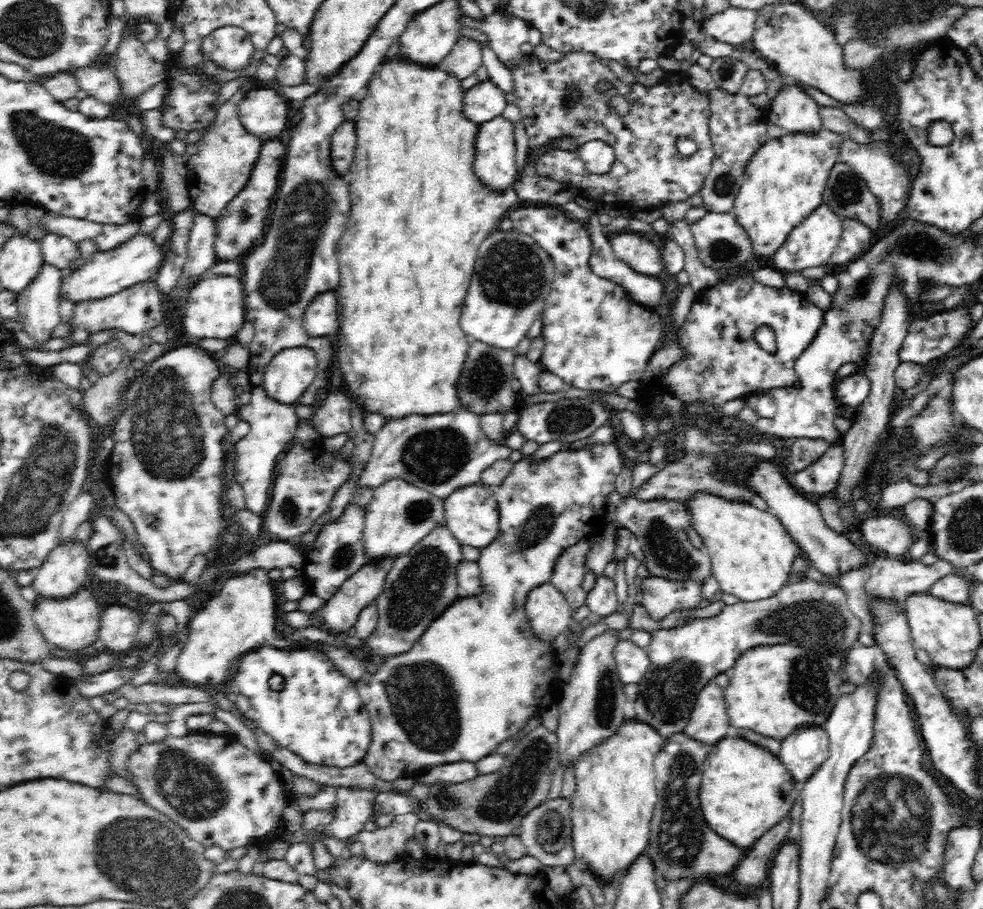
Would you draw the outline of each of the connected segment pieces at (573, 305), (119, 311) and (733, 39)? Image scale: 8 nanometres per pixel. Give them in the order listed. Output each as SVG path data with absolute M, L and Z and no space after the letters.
M542 205L522 206L510 211L507 217L514 229L529 233L538 246L546 249L555 268L554 283L541 313L544 348L539 359L544 368L566 381L570 387L582 390L614 393L624 382L640 381L640 376L662 342L660 316L632 300L624 287L592 272L589 260L593 244L589 229L583 222L572 219L561 208Z
M152 283L135 285L128 290L116 292L112 296L87 297L86 300L76 300L74 316L69 324L72 334L66 336L66 340L70 340L70 346L80 346L90 338L90 334L96 334L100 330L118 328L128 334L149 331L164 320L166 310L164 300L164 296L158 288L153 287Z
M728 8L720 14L701 22L702 31L716 42L732 46L742 45L751 40L755 30L755 12Z

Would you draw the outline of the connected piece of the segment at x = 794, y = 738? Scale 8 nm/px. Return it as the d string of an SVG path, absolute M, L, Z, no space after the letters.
M802 727L781 740L780 763L795 782L806 782L829 756L828 735L823 727Z

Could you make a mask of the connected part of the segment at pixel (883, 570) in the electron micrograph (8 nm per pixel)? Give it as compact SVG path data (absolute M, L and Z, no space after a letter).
M874 558L868 562L866 566L868 580L864 584L866 596L868 596L868 608L872 611L872 604L880 603L894 603L898 607L899 615L906 616L905 602L909 596L917 595L918 593L926 593L928 588L942 576L946 574L964 574L964 569L958 569L948 563L939 559L934 564L926 565L920 561L908 559L907 561L892 559L892 558Z

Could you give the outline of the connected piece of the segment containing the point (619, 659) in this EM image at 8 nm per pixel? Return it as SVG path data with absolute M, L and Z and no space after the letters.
M619 639L614 646L612 657L616 661L618 680L624 685L638 684L650 664L645 649L638 647L630 639Z

